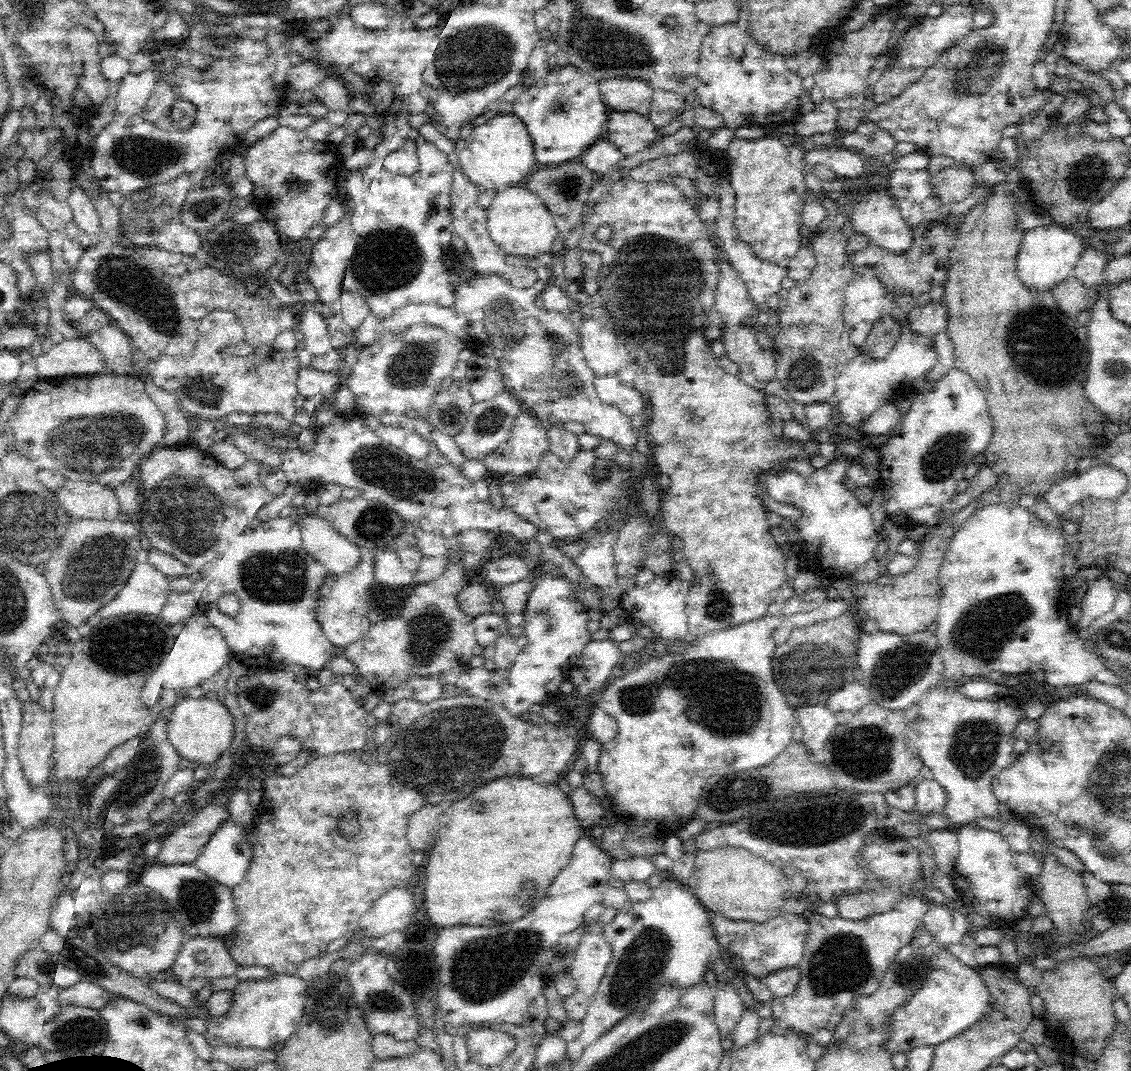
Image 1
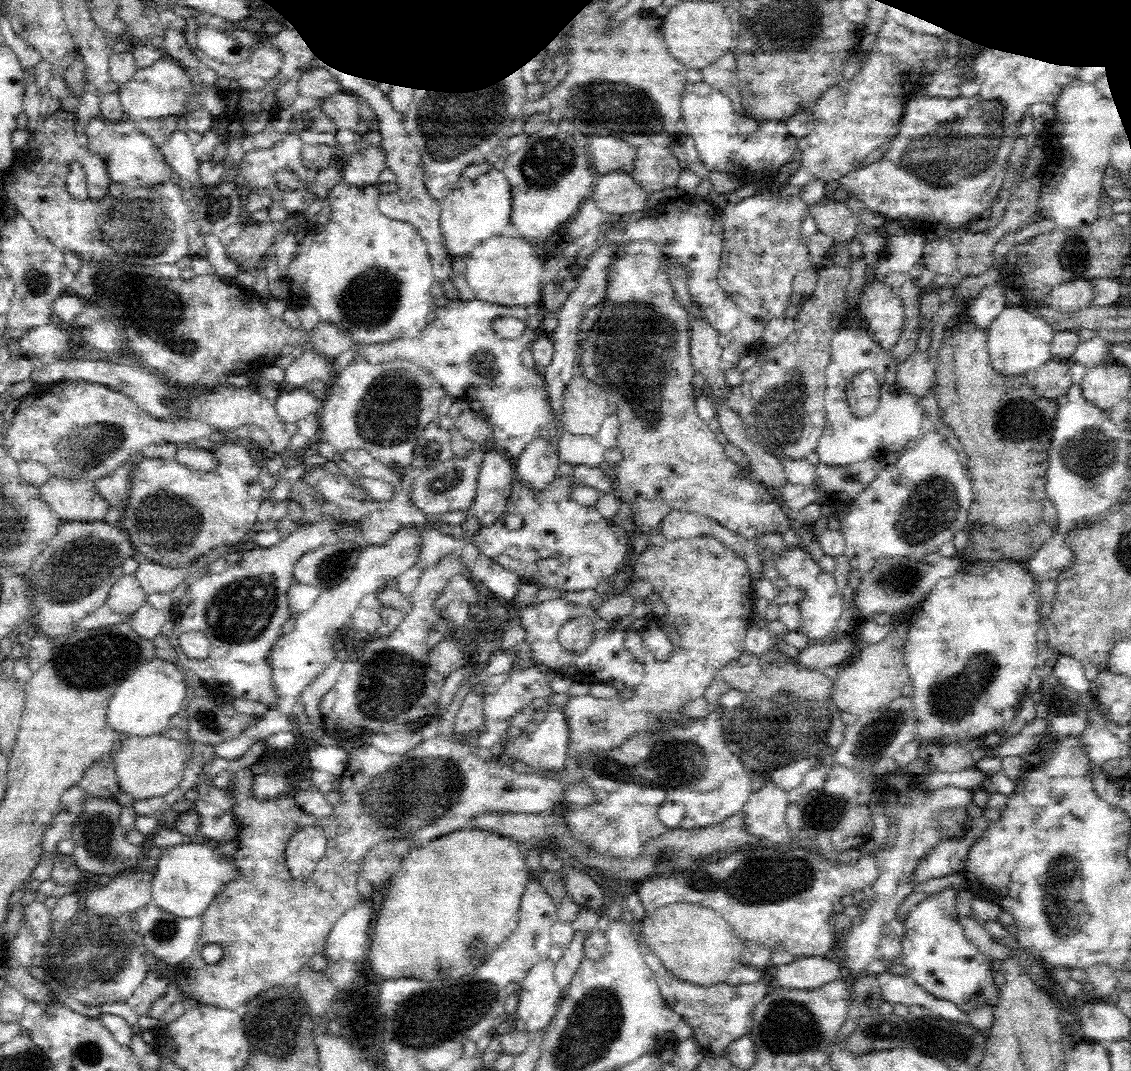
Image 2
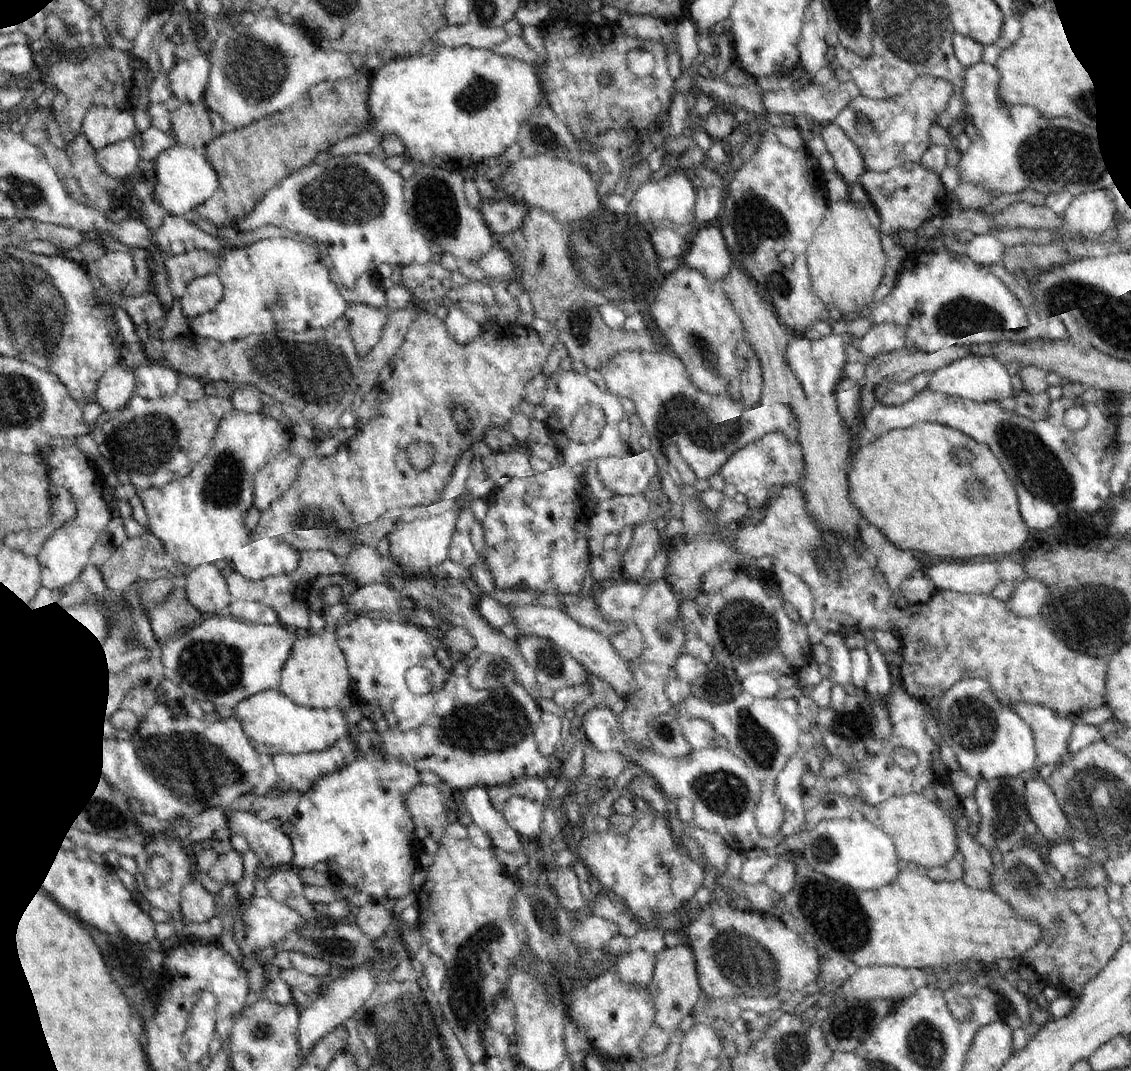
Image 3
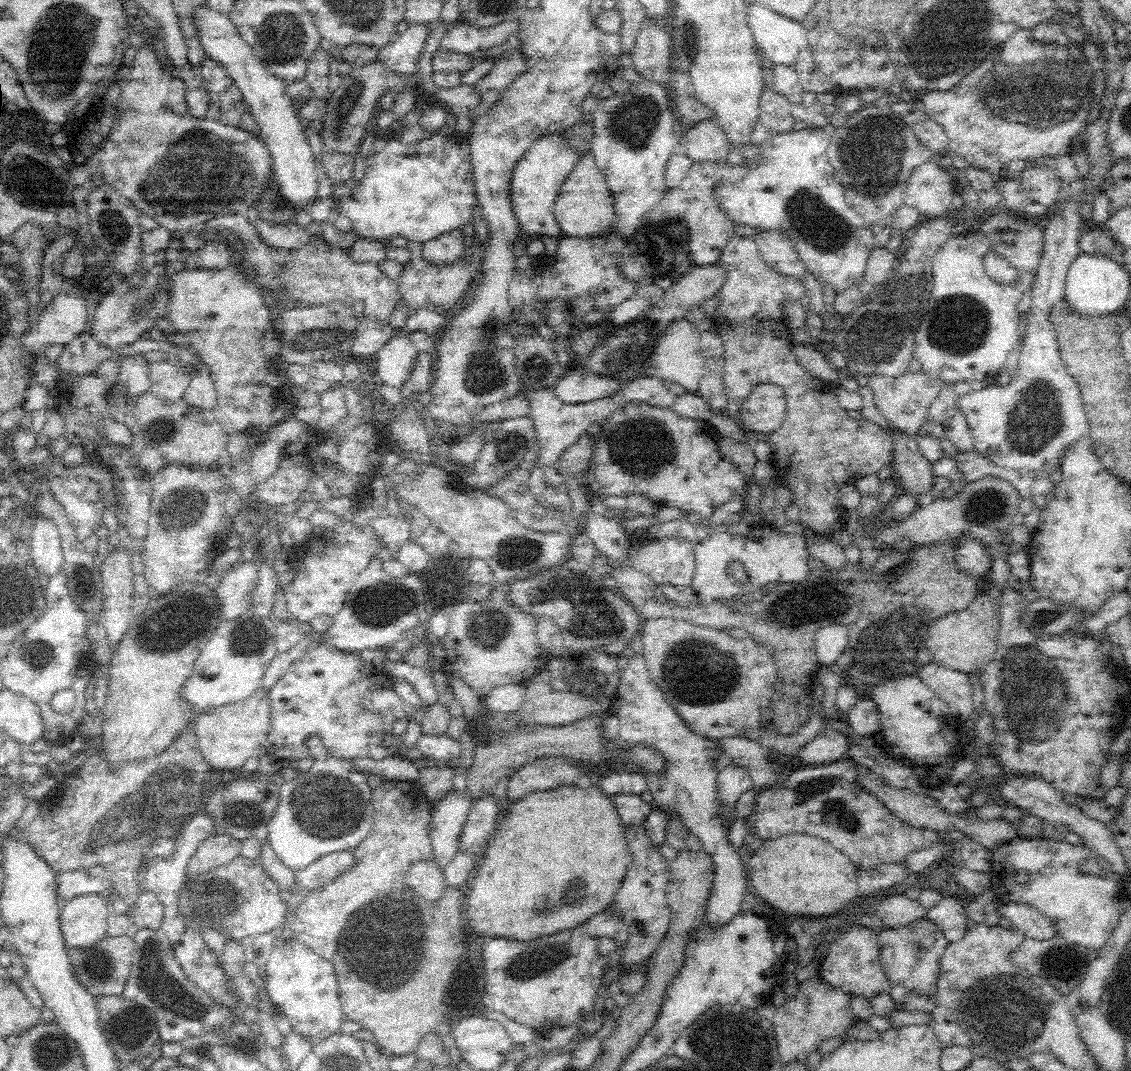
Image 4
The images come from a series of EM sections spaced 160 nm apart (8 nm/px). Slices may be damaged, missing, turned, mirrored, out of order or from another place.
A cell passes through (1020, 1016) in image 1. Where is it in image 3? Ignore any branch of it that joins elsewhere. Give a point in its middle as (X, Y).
(974, 13)

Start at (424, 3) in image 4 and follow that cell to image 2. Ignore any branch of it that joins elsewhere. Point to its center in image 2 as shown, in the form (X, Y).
(318, 83)

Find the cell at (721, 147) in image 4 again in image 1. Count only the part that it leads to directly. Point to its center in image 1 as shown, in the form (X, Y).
(630, 133)

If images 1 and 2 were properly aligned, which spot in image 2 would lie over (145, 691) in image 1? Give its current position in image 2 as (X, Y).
(118, 700)

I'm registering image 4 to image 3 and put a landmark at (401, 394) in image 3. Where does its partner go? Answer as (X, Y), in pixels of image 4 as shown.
(825, 410)

